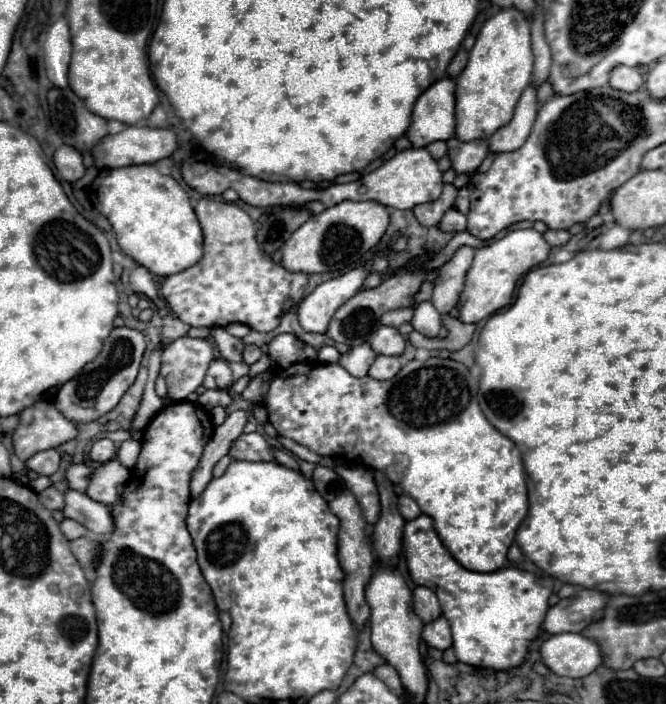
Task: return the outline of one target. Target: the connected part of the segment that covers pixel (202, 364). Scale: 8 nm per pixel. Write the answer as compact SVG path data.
M180 337L174 343L170 343L162 351L162 369L160 369L160 375L166 379L168 399L174 401L174 403L178 403L178 401L184 401L190 393L194 393L202 385L206 369L208 369L208 363L212 359L214 359L214 347L206 339Z

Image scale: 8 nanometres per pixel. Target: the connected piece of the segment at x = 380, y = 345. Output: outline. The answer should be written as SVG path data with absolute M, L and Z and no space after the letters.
M380 325L370 337L370 347L378 355L402 355L404 345L406 345L406 341L396 327Z

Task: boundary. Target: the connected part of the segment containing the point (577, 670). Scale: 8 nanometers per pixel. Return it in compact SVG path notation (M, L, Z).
M580 633L550 635L540 645L540 655L552 673L564 677L586 677L602 663L598 645Z

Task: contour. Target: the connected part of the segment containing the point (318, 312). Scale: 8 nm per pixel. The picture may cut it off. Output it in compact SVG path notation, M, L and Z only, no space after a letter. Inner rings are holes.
M370 261L364 267L352 269L336 279L330 279L326 283L318 285L310 295L306 295L298 305L298 319L300 319L302 329L306 329L310 333L326 333L334 313L354 293L360 291L362 281L368 275L368 271L366 271L368 265L370 265Z

